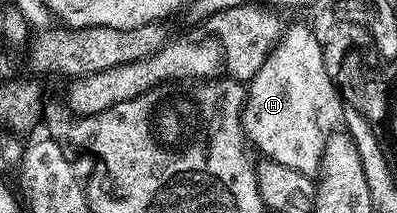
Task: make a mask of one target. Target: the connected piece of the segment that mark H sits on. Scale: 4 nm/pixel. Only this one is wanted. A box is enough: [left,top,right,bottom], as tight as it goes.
[242,23,344,176]

